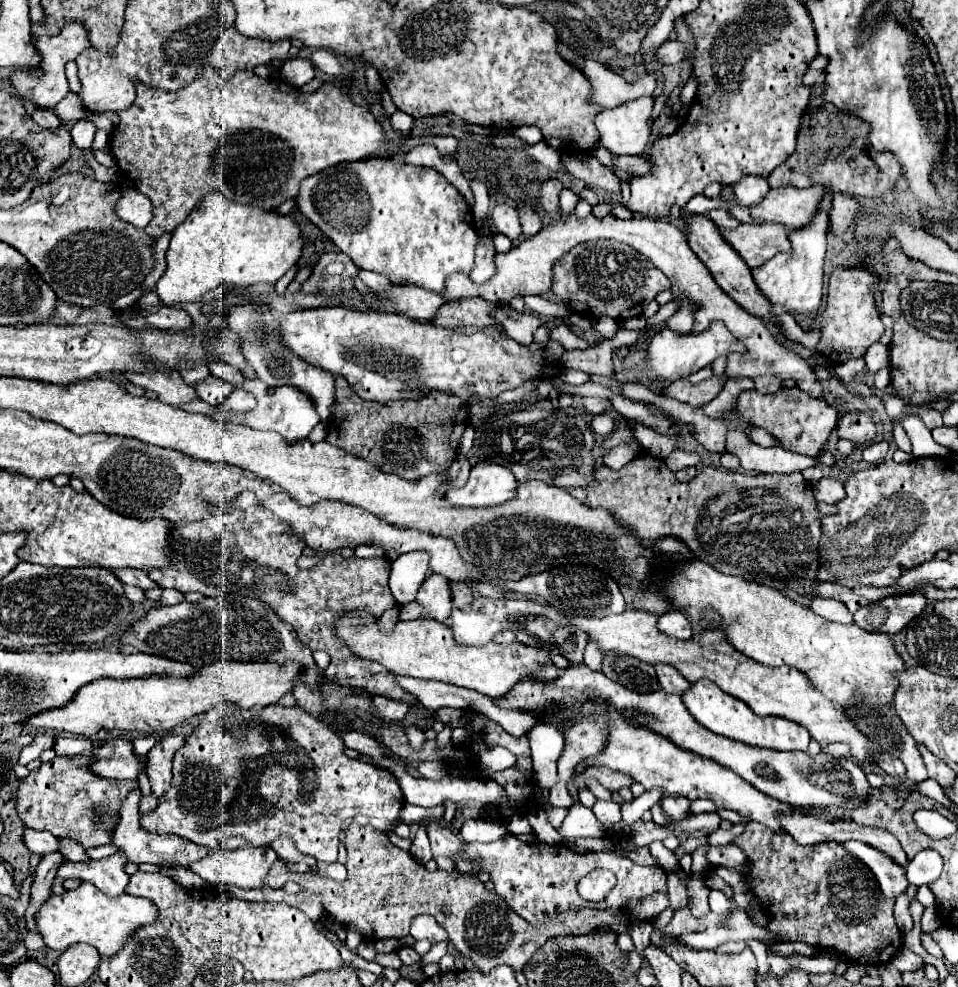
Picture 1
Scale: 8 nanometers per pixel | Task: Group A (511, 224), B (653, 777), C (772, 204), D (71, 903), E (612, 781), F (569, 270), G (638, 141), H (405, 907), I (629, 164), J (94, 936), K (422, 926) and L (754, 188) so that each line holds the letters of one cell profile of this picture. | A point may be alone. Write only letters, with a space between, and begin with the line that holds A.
A
B
C
D J
E
F
G
H
I
K
L

